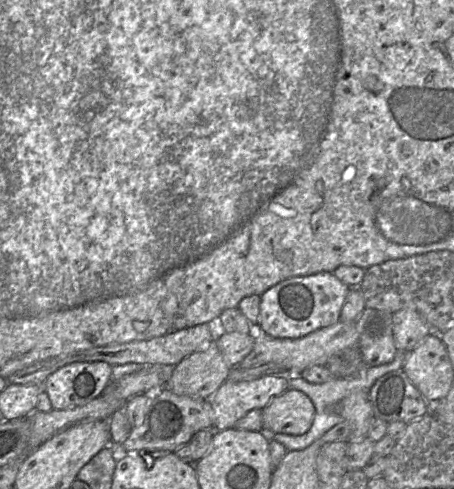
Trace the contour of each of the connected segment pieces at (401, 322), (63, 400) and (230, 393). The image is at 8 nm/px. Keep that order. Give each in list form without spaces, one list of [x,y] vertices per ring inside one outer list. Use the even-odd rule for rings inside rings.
[[[406,307],[393,314],[393,332],[397,350],[410,352],[432,329],[416,309]]]
[[[73,362],[49,375],[43,383],[43,390],[48,394],[53,409],[72,409],[99,397],[111,382],[111,376],[112,366],[107,362]]]
[[[269,374],[250,381],[226,380],[208,399],[213,410],[214,430],[233,428],[252,409],[264,408],[272,398],[289,389],[289,375]]]

